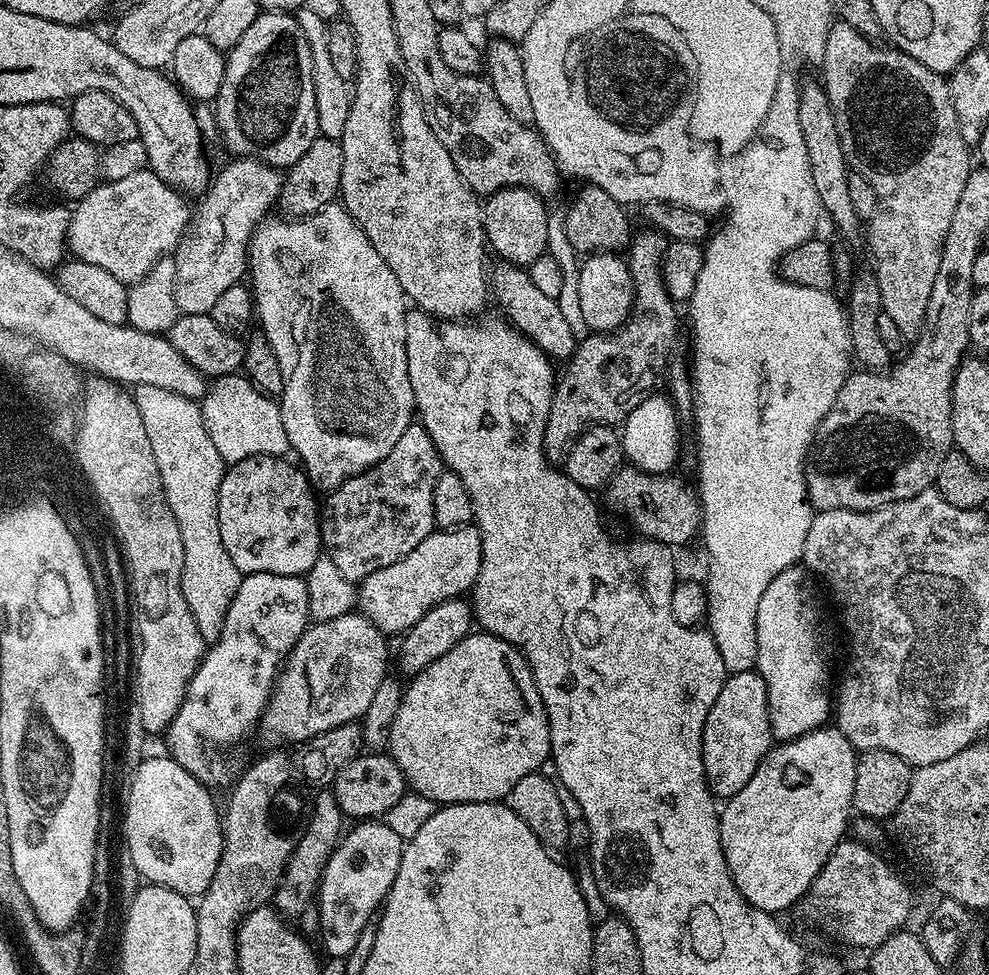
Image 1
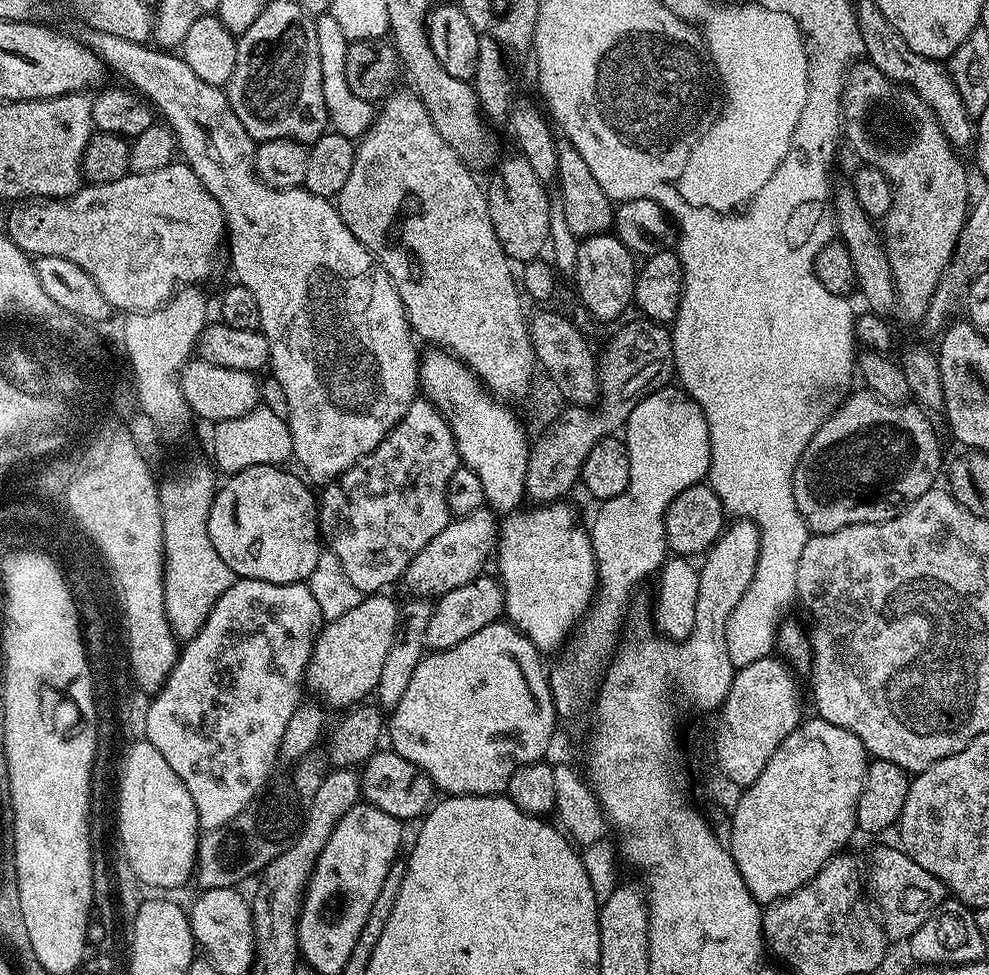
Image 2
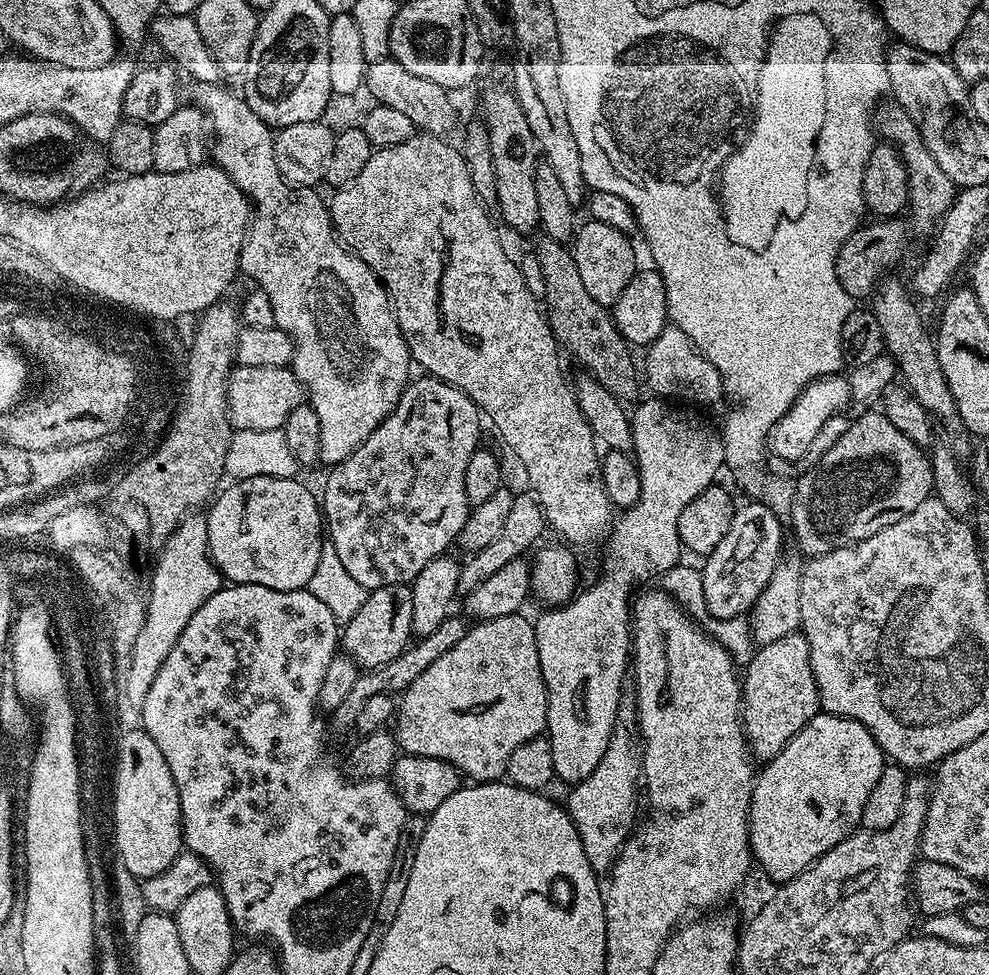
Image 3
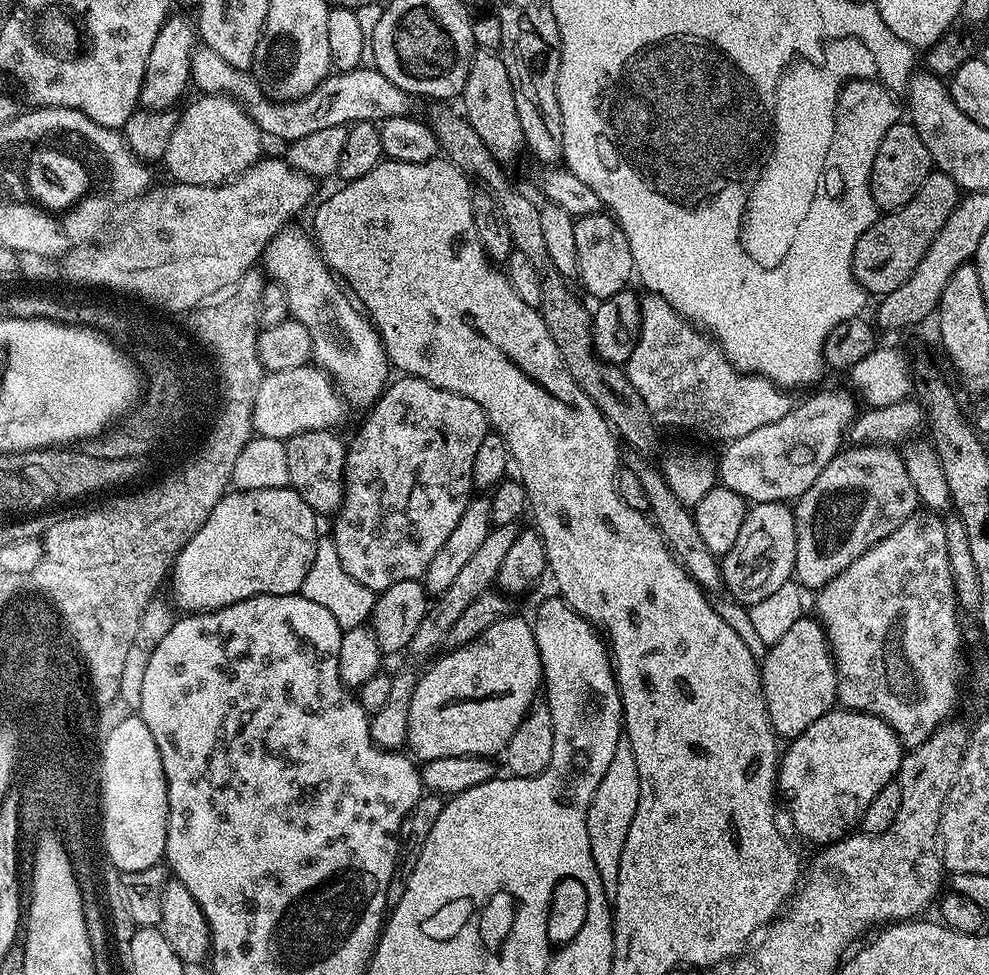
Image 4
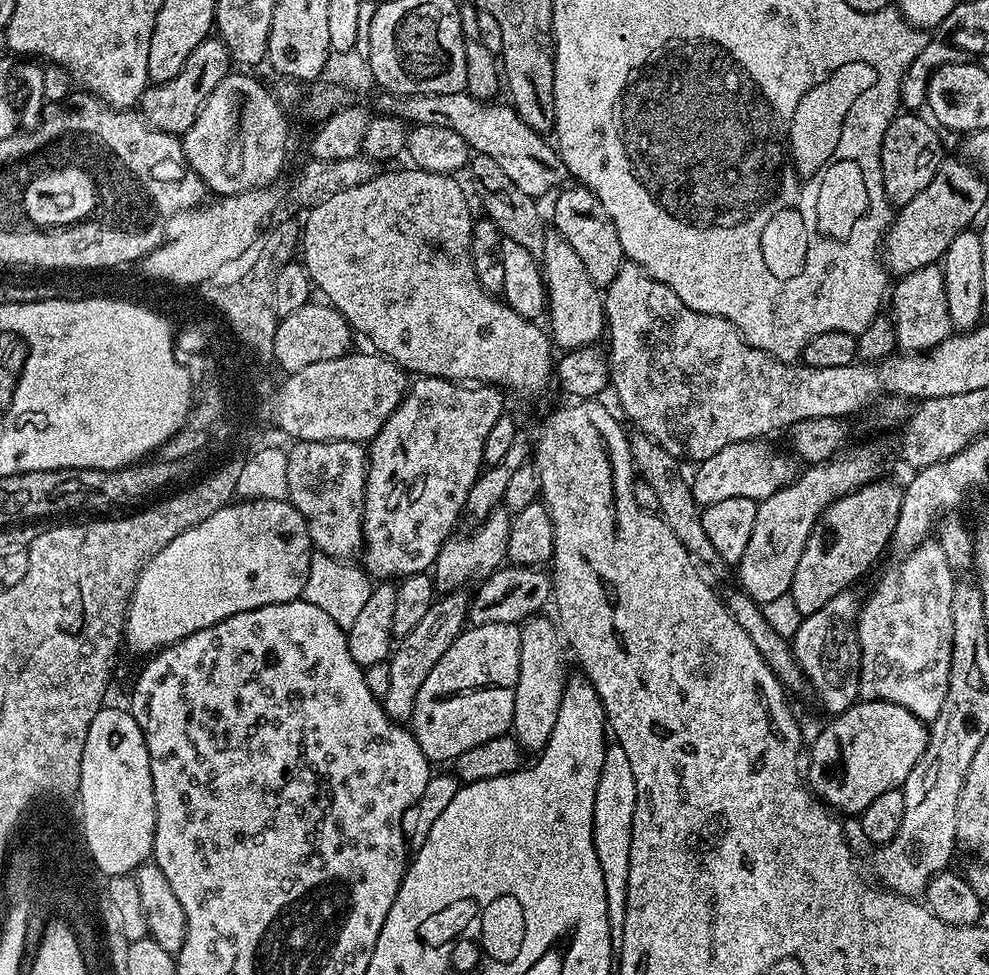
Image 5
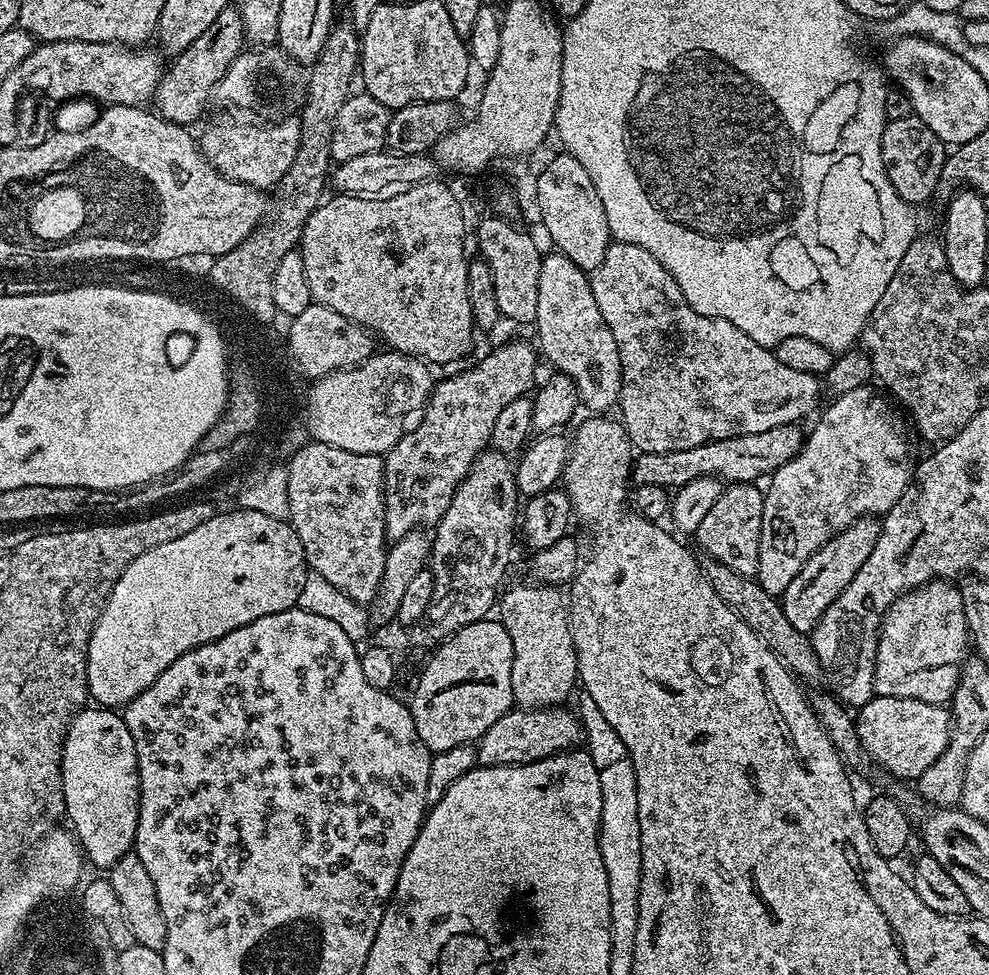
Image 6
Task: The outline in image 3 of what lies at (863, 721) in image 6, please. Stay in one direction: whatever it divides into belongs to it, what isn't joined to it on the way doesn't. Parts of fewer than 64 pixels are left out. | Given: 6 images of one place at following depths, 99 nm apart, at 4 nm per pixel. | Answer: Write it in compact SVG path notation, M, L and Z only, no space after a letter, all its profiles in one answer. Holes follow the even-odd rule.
M823 710L817 712L755 777L752 805L748 811L748 846L758 868L760 864L761 870L775 882L793 880L835 844L851 836L860 828L866 798L870 798L870 790L874 790L874 784L882 778L885 763L883 750L862 722Z

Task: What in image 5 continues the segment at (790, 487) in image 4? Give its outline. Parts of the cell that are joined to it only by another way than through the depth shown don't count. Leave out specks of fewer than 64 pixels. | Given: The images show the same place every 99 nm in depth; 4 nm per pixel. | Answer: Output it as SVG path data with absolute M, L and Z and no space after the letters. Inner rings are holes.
M764 438L734 442L710 454L710 458L699 461L695 465L696 473L691 473L690 476L692 493L697 504L707 506L714 502L723 502L726 498L750 498L759 502L792 484L798 475L797 461L791 455L772 456L772 448L768 443Z

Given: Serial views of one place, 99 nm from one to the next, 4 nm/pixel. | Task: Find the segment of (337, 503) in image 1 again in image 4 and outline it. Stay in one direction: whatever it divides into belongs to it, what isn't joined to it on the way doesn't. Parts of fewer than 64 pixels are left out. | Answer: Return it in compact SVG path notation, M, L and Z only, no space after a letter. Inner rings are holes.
M401 375L396 379L371 405L364 425L357 430L352 444L350 440L347 445L344 500L334 516L336 525L330 529L346 574L373 590L423 577L426 566L430 566L442 542L450 538L454 526L458 526L458 518L462 518L462 510L466 510L468 501L473 499L474 458L478 446L482 446L482 438L490 430L488 415L478 402L442 390L417 376Z

